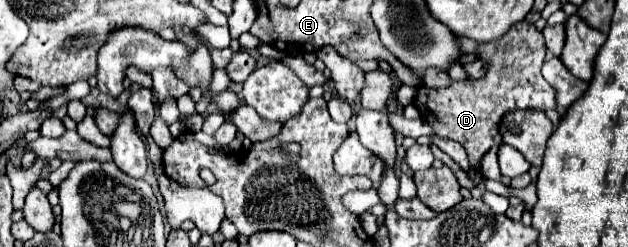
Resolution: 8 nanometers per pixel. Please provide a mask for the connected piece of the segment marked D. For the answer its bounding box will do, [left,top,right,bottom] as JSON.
[415,21,555,185]

